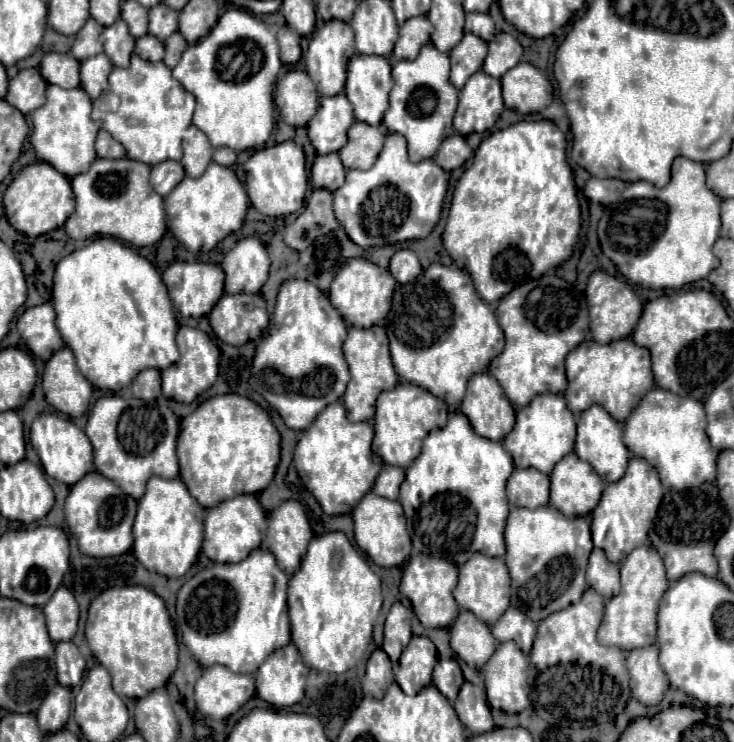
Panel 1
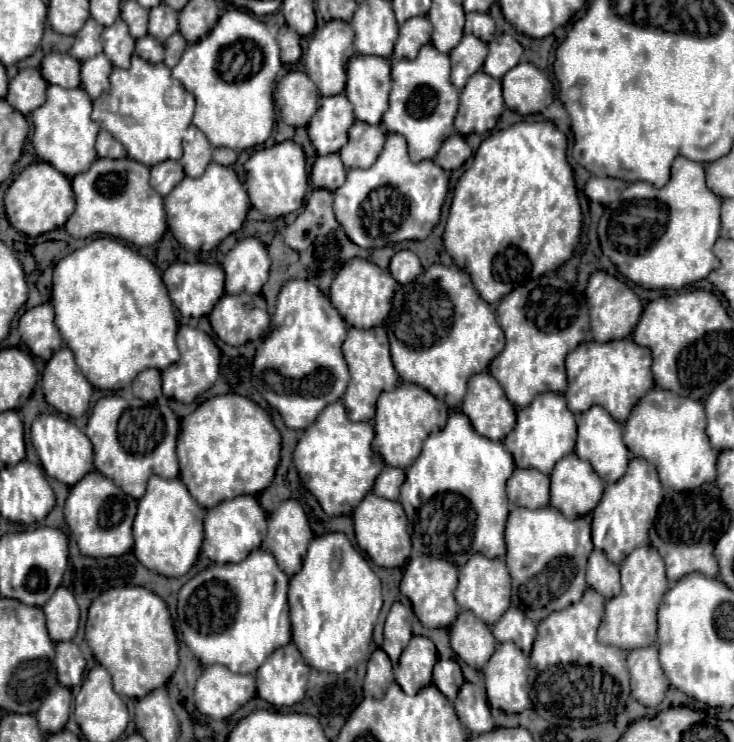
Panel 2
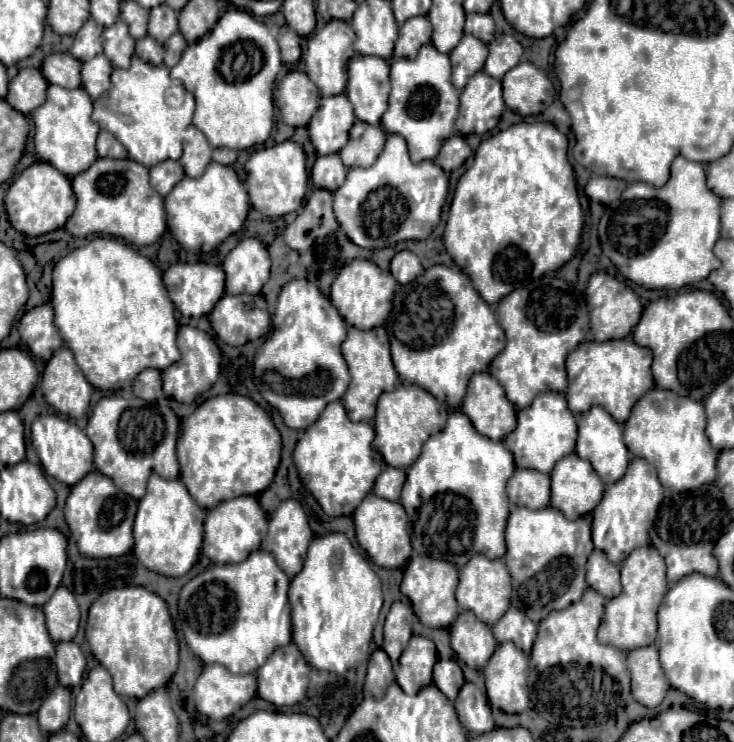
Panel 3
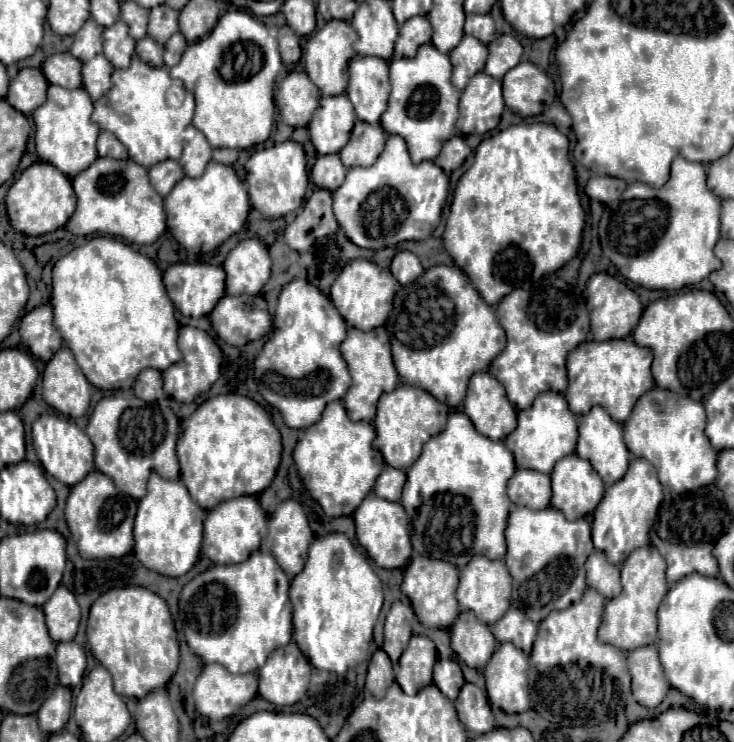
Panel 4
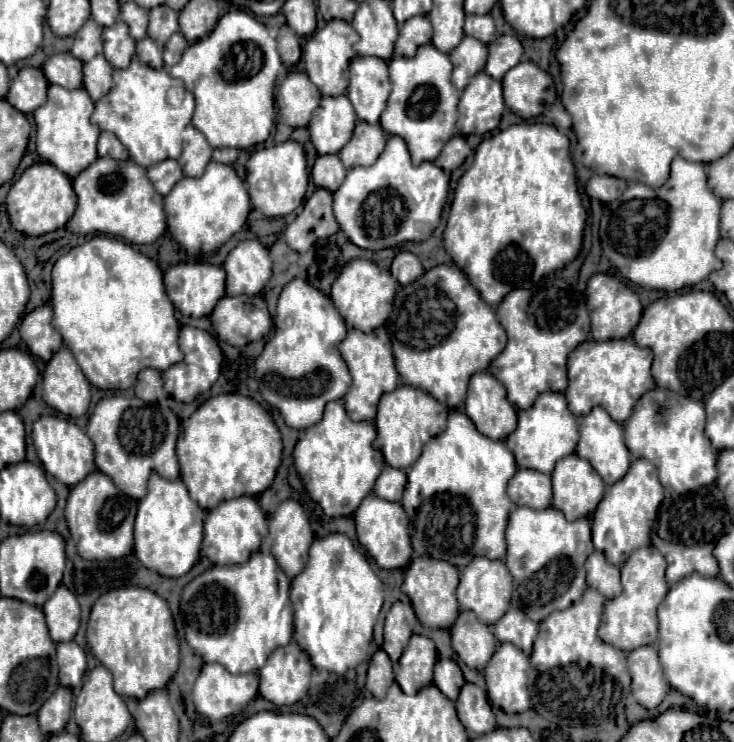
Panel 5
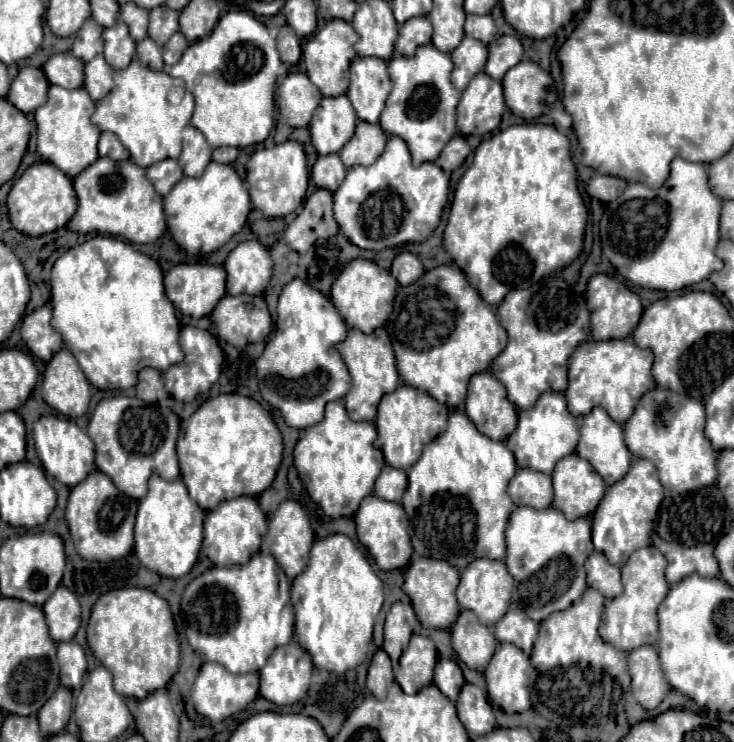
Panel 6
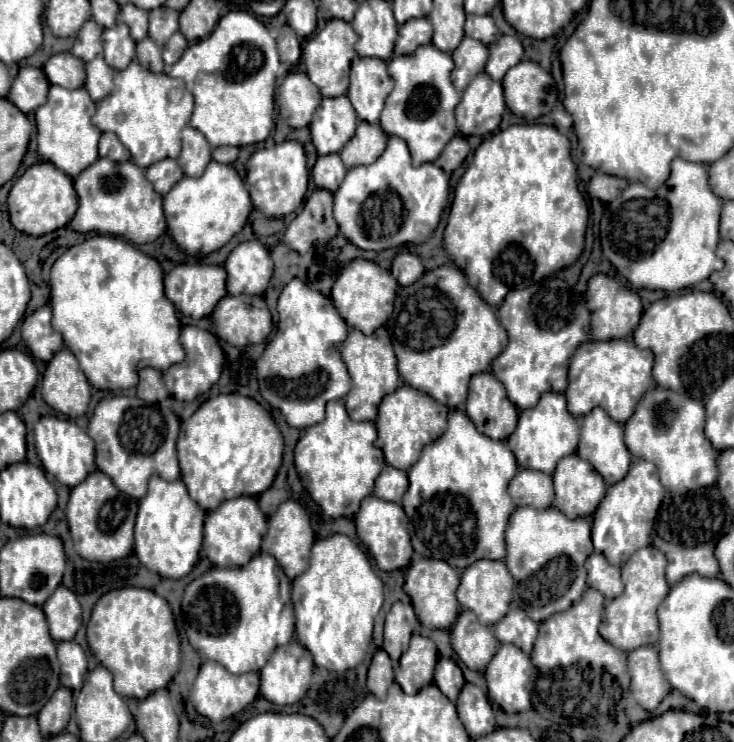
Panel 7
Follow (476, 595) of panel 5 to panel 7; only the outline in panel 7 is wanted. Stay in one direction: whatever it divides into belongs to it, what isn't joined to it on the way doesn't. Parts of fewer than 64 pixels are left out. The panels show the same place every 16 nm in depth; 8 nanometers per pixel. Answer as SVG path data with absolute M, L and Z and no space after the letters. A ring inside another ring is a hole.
M482 558L482 560L476 560L474 564L470 564L468 568L464 568L456 596L458 596L462 610L476 612L476 616L482 624L492 626L508 612L510 600L512 600L512 588L514 588L514 580L512 580L506 564L502 560Z

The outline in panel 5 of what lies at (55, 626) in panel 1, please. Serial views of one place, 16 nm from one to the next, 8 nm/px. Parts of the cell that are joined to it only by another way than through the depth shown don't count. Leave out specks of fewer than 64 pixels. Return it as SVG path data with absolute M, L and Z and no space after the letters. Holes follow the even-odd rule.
M60 586L42 608L46 614L50 638L54 642L74 640L80 626L80 606L76 596L66 586Z

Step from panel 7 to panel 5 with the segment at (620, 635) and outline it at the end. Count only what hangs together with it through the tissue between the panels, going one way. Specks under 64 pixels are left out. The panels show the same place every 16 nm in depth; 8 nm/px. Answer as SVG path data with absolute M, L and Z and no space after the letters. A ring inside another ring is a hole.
M654 546L638 548L630 554L630 558L622 566L622 594L606 602L604 618L598 628L598 636L602 642L612 644L620 650L632 650L640 646L654 644L658 638L658 620L656 610L668 592L666 584L666 560Z

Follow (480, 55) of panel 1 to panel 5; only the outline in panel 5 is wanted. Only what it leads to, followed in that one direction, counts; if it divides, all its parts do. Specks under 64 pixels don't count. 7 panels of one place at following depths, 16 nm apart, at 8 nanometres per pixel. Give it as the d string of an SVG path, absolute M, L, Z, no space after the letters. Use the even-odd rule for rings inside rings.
M464 36L462 42L450 52L450 58L454 64L452 84L458 90L464 90L468 80L484 68L484 60L488 58L488 48L480 40L472 36Z

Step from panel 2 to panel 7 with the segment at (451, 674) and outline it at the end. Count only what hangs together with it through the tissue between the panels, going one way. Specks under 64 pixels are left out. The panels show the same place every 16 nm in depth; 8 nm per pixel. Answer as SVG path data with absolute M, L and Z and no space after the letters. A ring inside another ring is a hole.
M440 658L434 672L434 684L442 690L444 696L448 696L452 702L458 698L460 688L466 684L460 666L450 658Z

